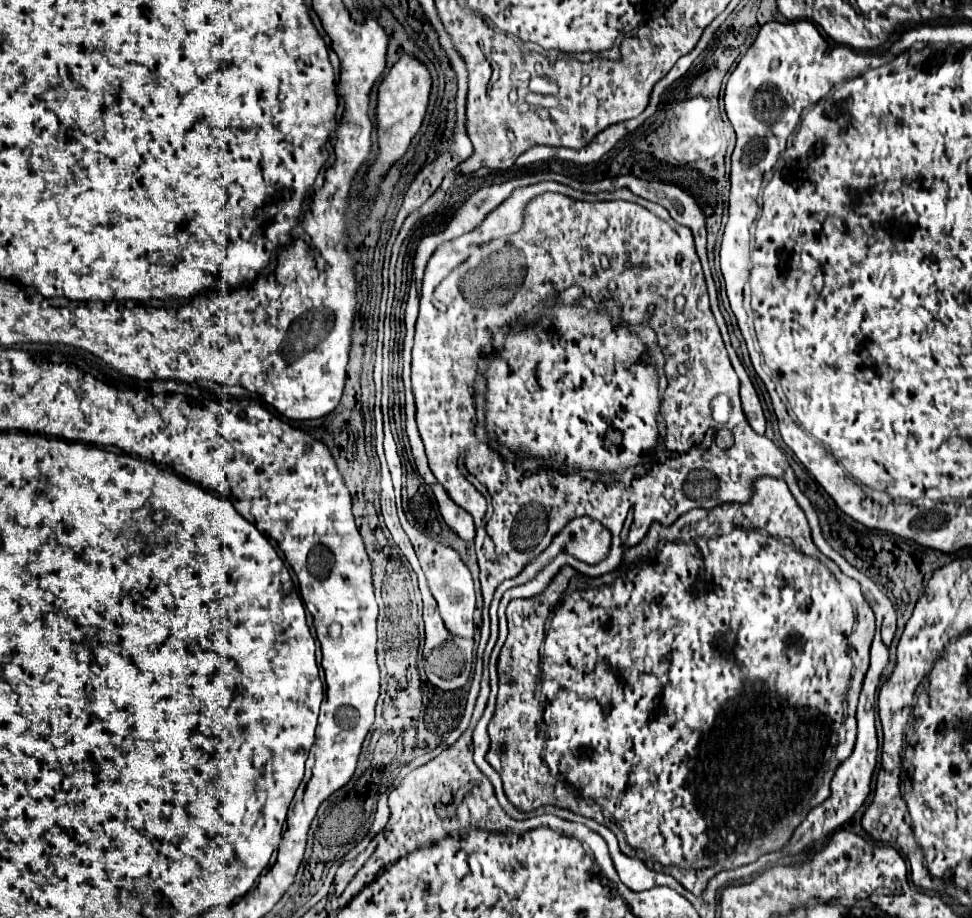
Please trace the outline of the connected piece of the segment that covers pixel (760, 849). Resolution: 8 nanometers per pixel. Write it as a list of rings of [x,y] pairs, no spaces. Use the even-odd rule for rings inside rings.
[[[768,476],[756,478],[752,498],[744,506],[738,502],[726,502],[724,506],[716,506],[712,510],[692,510],[672,526],[660,526],[654,522],[646,536],[658,536],[656,550],[648,550],[642,560],[622,572],[612,584],[570,590],[572,568],[562,566],[544,594],[524,600],[524,612],[520,616],[508,616],[512,626],[508,626],[508,638],[498,658],[500,690],[496,698],[496,714],[488,724],[490,750],[486,760],[502,776],[504,792],[520,812],[554,804],[580,816],[588,816],[608,826],[618,836],[620,850],[624,854],[642,858],[646,864],[648,854],[654,856],[666,874],[674,876],[686,890],[698,896],[706,890],[710,878],[720,870],[738,868],[754,862],[760,854],[780,850],[780,846],[792,838],[792,830],[804,820],[804,814],[830,796],[830,780],[834,770],[850,756],[856,742],[856,710],[869,668],[870,647],[876,630],[874,612],[864,598],[846,598],[828,566],[818,558],[804,554],[796,546],[796,542],[812,542],[812,538],[806,516],[800,506],[796,506],[796,500],[784,480]],[[848,600],[856,610],[854,632],[854,610],[848,606]]]

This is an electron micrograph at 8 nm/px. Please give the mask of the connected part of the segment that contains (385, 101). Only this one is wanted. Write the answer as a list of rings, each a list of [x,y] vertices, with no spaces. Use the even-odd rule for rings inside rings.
[[[402,54],[400,60],[390,68],[388,76],[382,80],[378,88],[378,106],[376,106],[376,118],[378,118],[378,146],[380,154],[376,162],[370,166],[366,174],[366,196],[372,202],[374,190],[386,170],[404,156],[404,152],[410,146],[410,140],[416,136],[416,132],[422,126],[422,120],[426,116],[428,100],[430,100],[430,90],[432,90],[432,76],[428,68],[412,54]]]

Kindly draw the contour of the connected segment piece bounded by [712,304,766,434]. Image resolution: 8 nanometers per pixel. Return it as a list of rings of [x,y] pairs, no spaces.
[[[714,304],[712,306],[712,312],[716,316],[716,322],[718,322],[718,328],[720,329],[724,344],[726,345],[726,350],[730,354],[730,362],[740,378],[740,398],[742,398],[742,408],[744,408],[744,414],[750,422],[750,426],[754,428],[754,432],[758,434],[764,434],[764,428],[766,428],[766,420],[764,420],[764,414],[762,414],[762,406],[760,406],[760,400],[758,400],[758,394],[748,378],[748,374],[745,368],[742,368],[738,356],[736,356],[736,351],[732,348],[730,341],[730,336],[728,336],[728,330],[726,330],[726,322],[723,318],[723,315],[720,314],[718,306]]]

